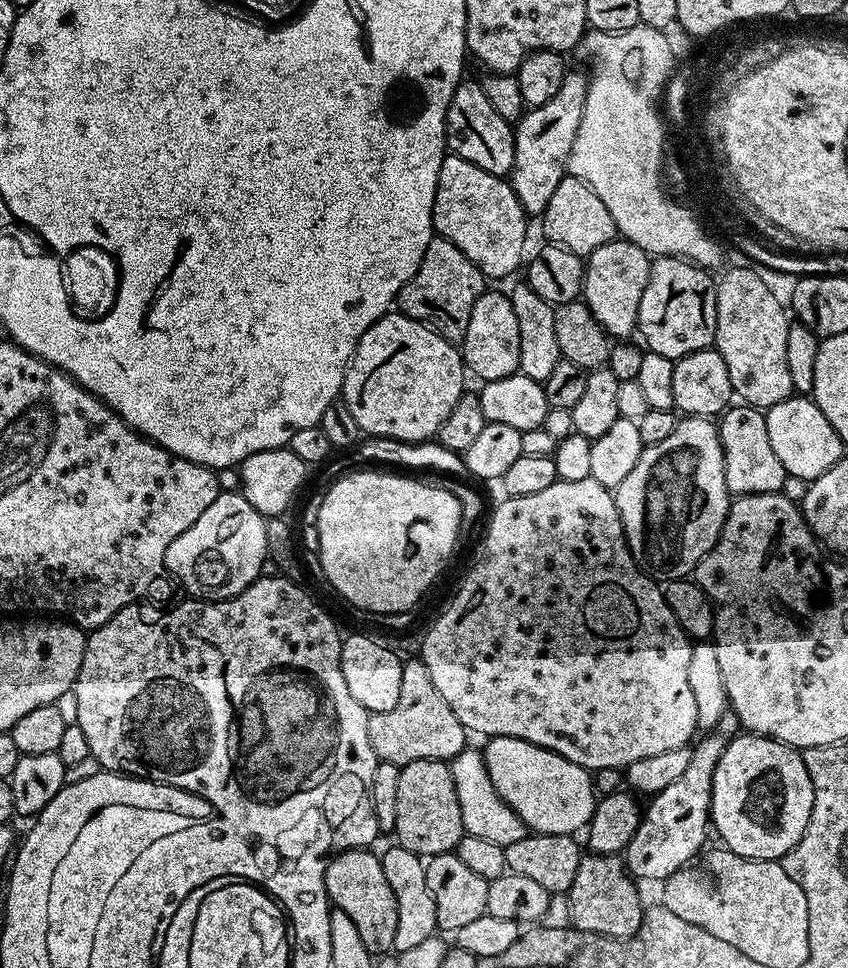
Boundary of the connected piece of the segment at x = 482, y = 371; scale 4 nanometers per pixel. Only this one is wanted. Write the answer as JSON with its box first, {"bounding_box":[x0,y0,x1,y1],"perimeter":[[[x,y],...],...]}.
{"bounding_box":[462,290,520,382],"perimeter":[[[485,290],[470,310],[470,326],[462,341],[462,359],[465,369],[480,382],[497,380],[513,375],[520,366],[520,339],[518,317],[514,314],[511,295]]]}

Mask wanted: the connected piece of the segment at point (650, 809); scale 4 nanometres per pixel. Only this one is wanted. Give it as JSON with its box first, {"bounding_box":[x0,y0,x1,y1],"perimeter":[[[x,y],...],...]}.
{"bounding_box":[623,710,741,881],"perimeter":[[[731,710],[726,711],[708,731],[712,732],[706,733],[704,737],[701,735],[691,745],[692,753],[686,771],[649,799],[652,801],[643,809],[634,836],[623,850],[624,865],[637,881],[669,880],[678,870],[689,867],[700,851],[705,851],[704,843],[708,840],[708,832],[710,836],[712,819],[714,770],[728,743],[741,731],[740,719]]]}

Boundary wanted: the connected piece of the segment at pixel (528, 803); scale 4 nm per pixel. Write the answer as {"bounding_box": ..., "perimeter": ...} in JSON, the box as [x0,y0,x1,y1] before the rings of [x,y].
{"bounding_box":[482,736,598,836],"perimeter":[[[494,736],[487,741],[488,744],[482,748],[486,774],[490,776],[490,782],[494,790],[518,814],[525,829],[542,834],[562,834],[571,836],[587,829],[589,820],[595,812],[598,801],[598,793],[592,789],[593,773],[589,769],[570,762],[570,758],[562,758],[554,750],[546,750],[542,746],[534,746],[522,738],[510,738],[509,736]]]}

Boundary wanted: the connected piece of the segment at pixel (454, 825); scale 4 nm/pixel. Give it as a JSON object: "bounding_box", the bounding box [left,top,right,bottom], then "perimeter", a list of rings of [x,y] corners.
{"bounding_box":[395,760,465,858],"perimeter":[[[419,760],[403,765],[398,774],[395,843],[427,858],[455,850],[465,834],[462,806],[458,806],[458,790],[454,790],[451,767],[442,760]]]}

